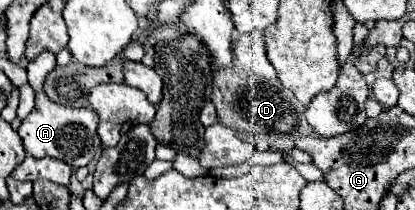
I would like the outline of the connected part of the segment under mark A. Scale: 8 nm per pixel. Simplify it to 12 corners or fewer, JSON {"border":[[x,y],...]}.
{"border":[[56,56],[32,60],[36,104],[18,134],[34,158],[88,166],[100,138],[98,114],[54,104],[42,78]]}

